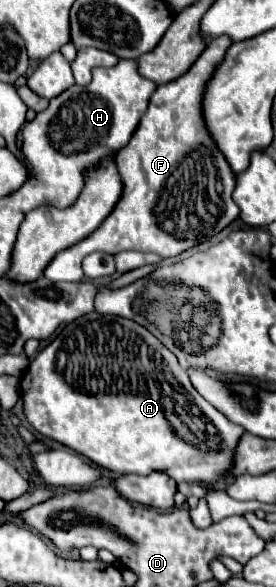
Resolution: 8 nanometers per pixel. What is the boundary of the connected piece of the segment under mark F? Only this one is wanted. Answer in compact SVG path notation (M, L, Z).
M229 36L213 38L187 74L155 90L137 134L133 134L129 146L117 156L123 178L121 200L93 234L61 250L47 264L45 278L53 282L81 282L81 262L91 252L119 254L121 250L137 250L171 258L219 234L239 216L239 206L231 198L235 174L201 118L207 82L231 44Z

